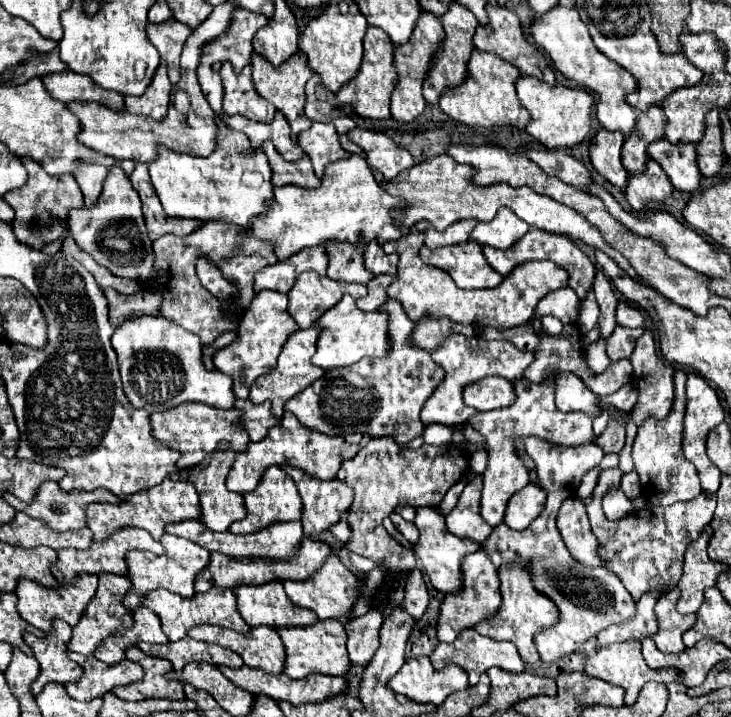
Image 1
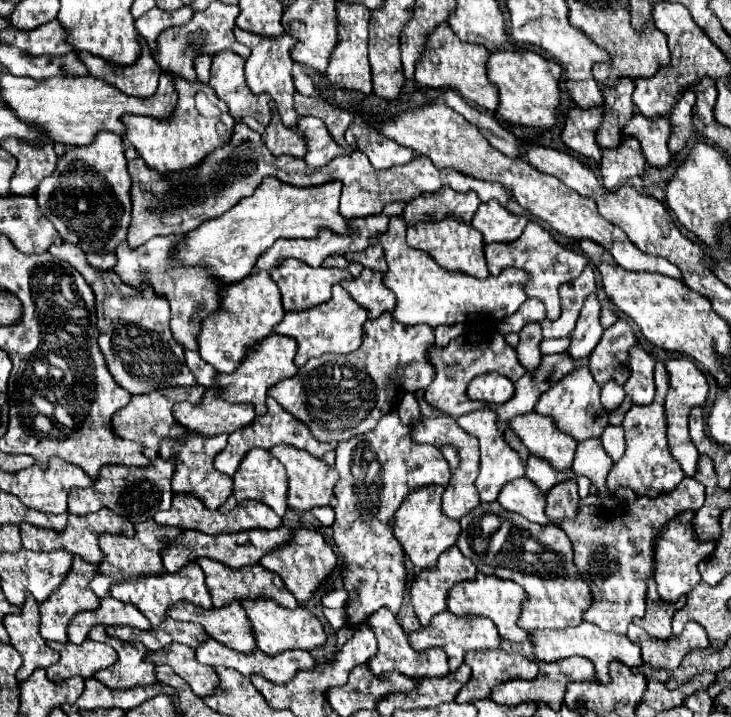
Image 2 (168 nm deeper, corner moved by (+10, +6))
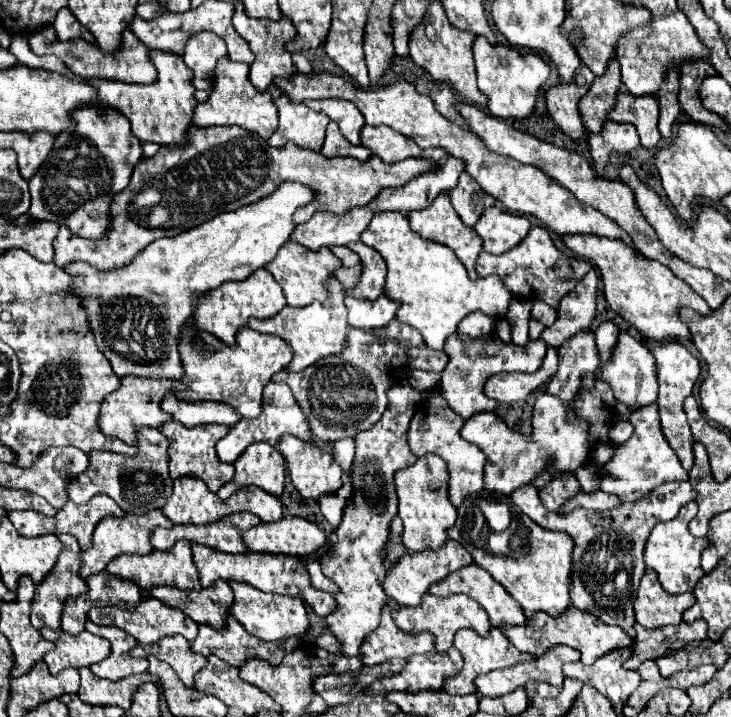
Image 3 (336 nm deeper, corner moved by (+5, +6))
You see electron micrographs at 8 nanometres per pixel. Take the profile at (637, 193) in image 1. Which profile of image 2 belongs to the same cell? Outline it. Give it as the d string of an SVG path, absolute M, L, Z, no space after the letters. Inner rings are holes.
M622 134L618 148L602 150L600 174L608 190L616 190L620 182L624 182L630 176L642 176L644 170L646 170L646 160L634 136Z

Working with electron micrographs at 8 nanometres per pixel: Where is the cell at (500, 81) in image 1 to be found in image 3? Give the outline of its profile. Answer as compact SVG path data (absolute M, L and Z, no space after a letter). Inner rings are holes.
M433 2L429 6L429 12L425 14L425 20L421 26L417 26L409 40L411 60L427 70L435 82L449 84L461 98L471 100L479 106L487 106L487 96L477 86L477 74L475 74L475 60L473 60L473 40L471 32L459 32L455 26L449 24L443 6L439 2Z

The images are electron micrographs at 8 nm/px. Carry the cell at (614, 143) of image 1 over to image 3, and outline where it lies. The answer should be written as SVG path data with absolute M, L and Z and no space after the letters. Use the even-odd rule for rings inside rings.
M587 66L579 68L579 76L571 84L559 84L545 92L547 110L551 118L559 124L563 134L567 134L573 142L585 138L585 126L579 116L579 102L589 92L595 76L587 70Z

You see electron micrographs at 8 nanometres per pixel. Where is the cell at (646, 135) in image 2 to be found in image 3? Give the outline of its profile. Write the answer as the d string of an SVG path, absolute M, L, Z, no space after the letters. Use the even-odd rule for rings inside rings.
M619 90L619 104L611 110L611 120L633 124L639 132L643 148L655 148L661 140L661 134L659 134L659 128L657 128L657 124L659 124L659 102L653 96L643 96L643 100L639 100L637 96L631 96L629 92Z

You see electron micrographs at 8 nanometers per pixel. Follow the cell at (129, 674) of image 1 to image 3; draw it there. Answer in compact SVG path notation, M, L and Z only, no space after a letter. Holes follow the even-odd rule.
M43 628L41 634L55 644L55 650L43 656L51 674L59 674L65 668L77 670L83 666L91 666L95 662L105 660L111 654L109 640L89 634L87 630L81 632L79 636L71 636L71 634L65 634L63 630L51 632L49 628Z

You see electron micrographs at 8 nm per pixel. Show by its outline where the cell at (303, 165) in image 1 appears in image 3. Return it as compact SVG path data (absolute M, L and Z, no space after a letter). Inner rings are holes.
M235 126L191 128L191 144L179 150L181 152L159 148L153 158L139 160L133 170L131 184L119 192L115 204L111 204L111 212L115 212L115 226L111 228L111 236L107 236L107 240L83 240L71 236L71 232L61 226L59 236L55 238L55 264L65 266L67 262L81 260L103 272L123 268L131 264L131 260L153 240L177 236L221 212L231 212L265 198L285 180L305 184L319 194L309 206L295 212L295 224L303 224L315 212L333 212L335 216L341 216L353 208L367 206L383 188L401 188L411 178L441 168L439 162L423 158L383 164L377 156L371 156L367 162L359 162L355 158L325 158L319 152L305 150L295 144L271 148L259 134ZM151 184L159 184L159 188L167 192L167 200L161 200L161 204L151 210L133 210L135 196L145 188L151 188Z

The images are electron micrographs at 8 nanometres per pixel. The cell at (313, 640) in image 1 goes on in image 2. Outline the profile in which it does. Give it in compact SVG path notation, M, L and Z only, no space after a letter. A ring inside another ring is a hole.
M240 600L240 604L246 616L250 616L250 626L254 628L254 640L258 648L270 656L294 648L314 650L326 642L326 634L320 620L314 614L310 614L306 608L298 606L294 610L288 610L274 604L274 600Z

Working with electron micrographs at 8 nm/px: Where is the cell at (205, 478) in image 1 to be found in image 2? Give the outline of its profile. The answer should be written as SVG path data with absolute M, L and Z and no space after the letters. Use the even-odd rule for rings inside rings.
M186 432L186 444L178 444L178 440L174 442L174 476L172 476L172 490L178 494L194 494L198 496L206 508L216 510L226 496L230 496L232 492L232 478L230 476L222 476L222 472L218 472L214 468L214 458L220 450L226 448L226 438L228 434L218 434L218 436L202 436L200 432Z

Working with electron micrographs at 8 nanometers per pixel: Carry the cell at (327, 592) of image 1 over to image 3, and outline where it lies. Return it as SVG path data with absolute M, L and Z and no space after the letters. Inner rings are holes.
M285 516L279 522L263 522L259 524L259 528L247 532L247 544L251 544L253 552L305 558L321 550L327 540L317 524L305 518Z

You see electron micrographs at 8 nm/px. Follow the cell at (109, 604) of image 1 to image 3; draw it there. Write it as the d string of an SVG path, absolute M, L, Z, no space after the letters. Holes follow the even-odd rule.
M61 534L59 540L65 544L63 554L59 554L59 564L55 564L55 568L51 570L51 576L47 576L47 580L43 580L43 584L39 584L35 590L35 600L33 600L33 608L31 608L31 624L37 630L41 630L41 628L61 630L61 614L63 614L65 602L73 596L87 592L87 582L81 580L81 576L79 576L79 568L81 568L83 560L81 560L81 548L79 548L75 536Z

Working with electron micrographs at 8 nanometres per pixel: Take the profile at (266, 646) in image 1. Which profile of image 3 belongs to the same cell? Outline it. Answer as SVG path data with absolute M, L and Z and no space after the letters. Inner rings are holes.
M215 584L211 592L179 592L179 588L153 588L151 596L163 600L169 608L177 608L193 618L197 624L209 624L213 630L223 630L233 604L233 590L229 584Z

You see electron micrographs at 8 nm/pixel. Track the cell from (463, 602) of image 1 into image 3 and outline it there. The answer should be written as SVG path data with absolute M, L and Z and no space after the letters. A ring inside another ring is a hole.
M447 540L445 548L441 548L439 552L415 552L415 554L405 554L397 560L395 568L389 570L387 580L385 580L385 588L387 594L391 596L391 600L395 600L401 606L421 606L421 600L425 594L429 594L429 588L441 580L445 580L451 572L457 572L459 568L465 568L473 564L471 554L455 540Z

